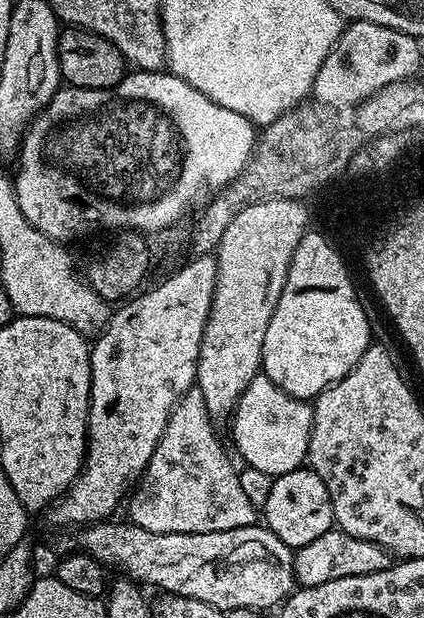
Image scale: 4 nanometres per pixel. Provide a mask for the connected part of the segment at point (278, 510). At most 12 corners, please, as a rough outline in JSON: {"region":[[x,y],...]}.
{"region":[[309,467],[274,478],[266,528],[295,551],[335,528]]}

